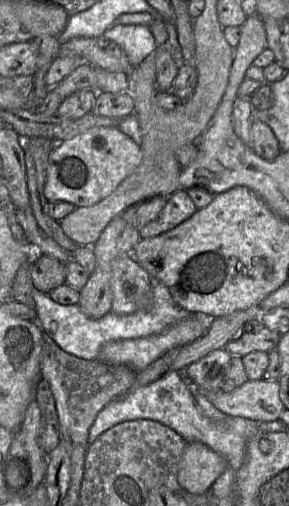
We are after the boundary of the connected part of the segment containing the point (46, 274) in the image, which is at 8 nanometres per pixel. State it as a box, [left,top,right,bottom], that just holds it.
[30,255,66,294]

